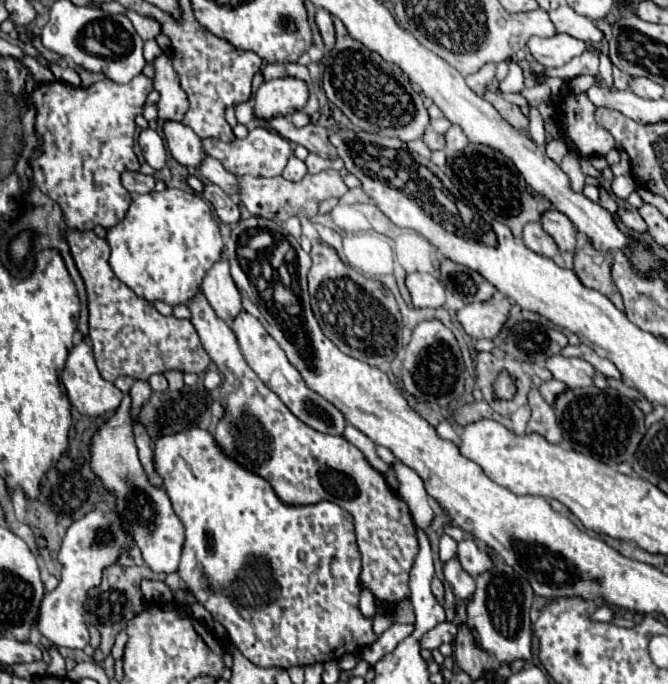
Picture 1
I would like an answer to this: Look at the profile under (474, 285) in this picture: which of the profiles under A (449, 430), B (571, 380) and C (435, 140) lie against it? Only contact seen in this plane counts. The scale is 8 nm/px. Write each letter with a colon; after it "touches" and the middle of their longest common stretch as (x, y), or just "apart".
A: apart
B: apart
C: apart

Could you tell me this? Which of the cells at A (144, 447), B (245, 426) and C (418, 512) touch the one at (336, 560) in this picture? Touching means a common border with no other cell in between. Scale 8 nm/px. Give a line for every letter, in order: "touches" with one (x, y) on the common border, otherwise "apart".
A: touches (156, 467)
B: touches (297, 505)
C: apart

